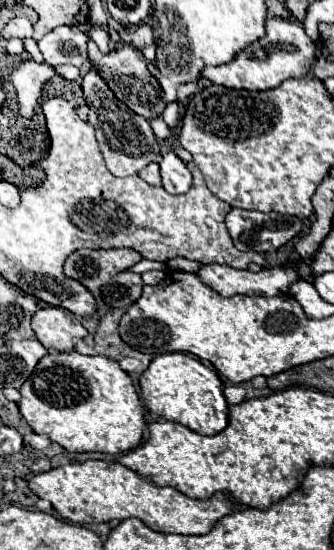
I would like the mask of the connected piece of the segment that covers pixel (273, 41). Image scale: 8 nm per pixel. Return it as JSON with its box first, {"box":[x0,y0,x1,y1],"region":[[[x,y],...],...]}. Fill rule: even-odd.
{"box":[202,17,316,91],"region":[[[272,17],[266,21],[264,39],[242,49],[230,63],[216,65],[216,67],[204,67],[202,77],[212,81],[214,85],[224,85],[228,89],[266,91],[266,89],[278,87],[286,79],[308,75],[314,61],[316,61],[316,43],[304,33],[302,23]]]}

